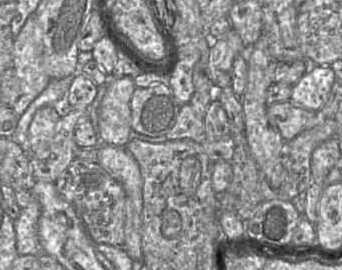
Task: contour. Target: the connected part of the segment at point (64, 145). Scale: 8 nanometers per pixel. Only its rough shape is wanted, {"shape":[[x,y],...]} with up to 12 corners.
{"shape":[[86,110],[35,112],[21,145],[36,181],[54,183],[84,149]]}

